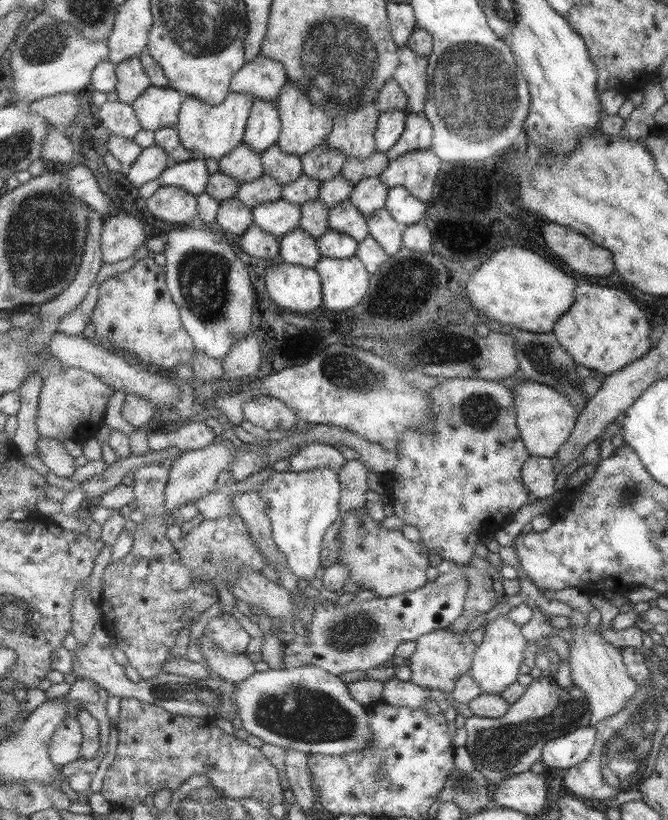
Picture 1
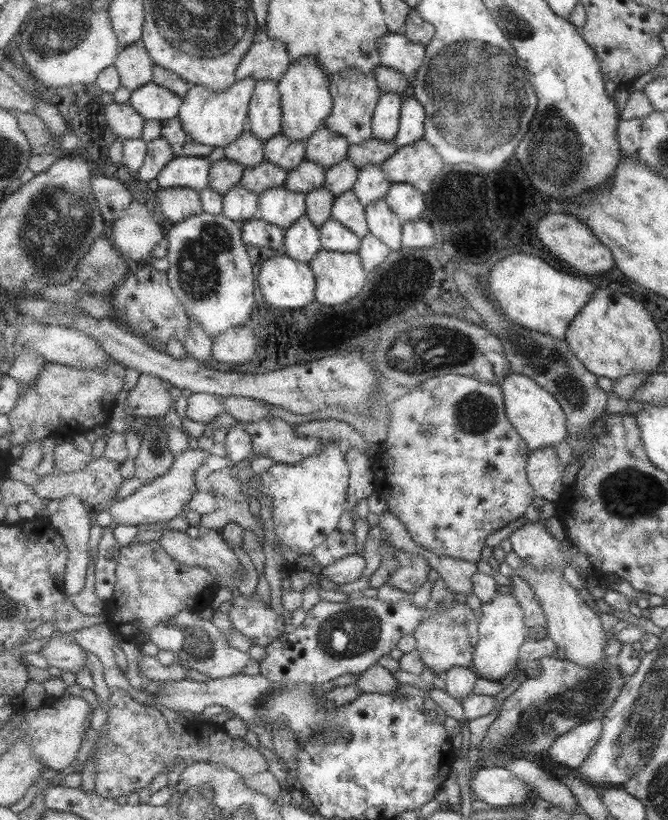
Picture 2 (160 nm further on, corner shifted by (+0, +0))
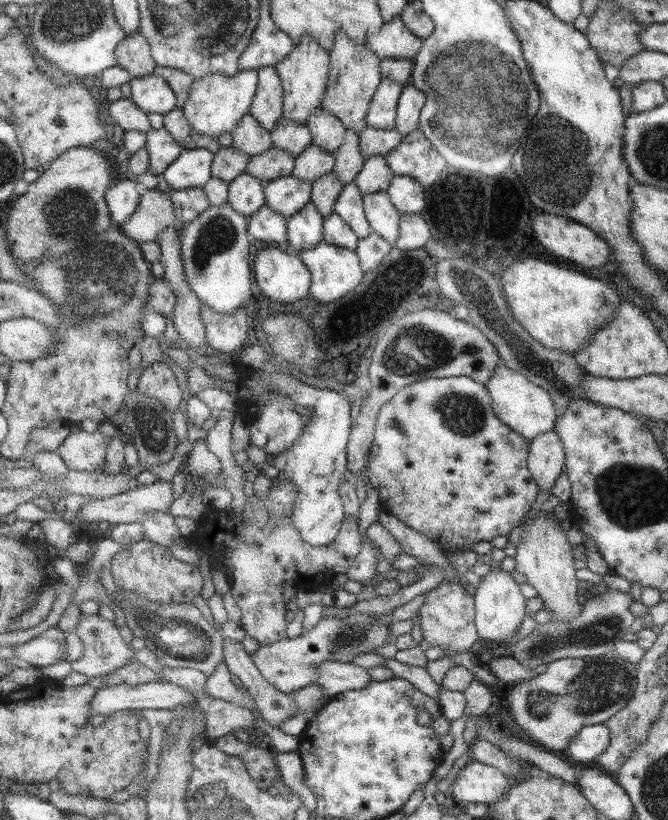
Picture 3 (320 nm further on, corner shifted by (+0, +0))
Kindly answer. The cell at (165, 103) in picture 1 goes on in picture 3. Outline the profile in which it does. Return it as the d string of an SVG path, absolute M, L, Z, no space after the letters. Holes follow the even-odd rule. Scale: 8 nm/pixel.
M145 75L129 83L131 98L141 110L166 115L176 109L177 95L166 78L161 75Z

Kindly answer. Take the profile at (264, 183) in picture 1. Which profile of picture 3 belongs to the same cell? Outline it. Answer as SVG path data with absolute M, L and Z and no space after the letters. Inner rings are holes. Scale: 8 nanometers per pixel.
M272 147L259 156L250 157L249 167L246 173L268 183L279 178L293 175L296 158L293 154Z

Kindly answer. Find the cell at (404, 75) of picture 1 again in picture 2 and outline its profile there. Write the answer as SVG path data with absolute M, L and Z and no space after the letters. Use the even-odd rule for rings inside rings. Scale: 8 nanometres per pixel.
M401 32L391 33L378 38L378 51L381 65L388 66L403 73L409 86L414 83L415 73L425 57L425 46L412 43Z

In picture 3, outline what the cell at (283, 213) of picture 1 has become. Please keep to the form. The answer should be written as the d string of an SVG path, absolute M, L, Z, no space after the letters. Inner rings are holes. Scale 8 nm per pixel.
M287 176L266 186L267 206L285 218L291 218L311 203L314 182Z

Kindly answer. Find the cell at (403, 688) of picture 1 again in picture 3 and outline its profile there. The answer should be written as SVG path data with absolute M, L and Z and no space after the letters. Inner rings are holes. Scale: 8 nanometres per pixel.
M323 662L319 666L319 680L315 684L323 689L322 699L341 695L346 691L363 690L369 686L371 676L365 668L348 662Z

